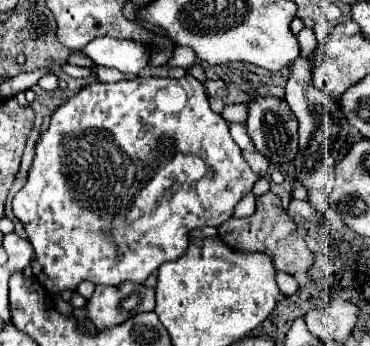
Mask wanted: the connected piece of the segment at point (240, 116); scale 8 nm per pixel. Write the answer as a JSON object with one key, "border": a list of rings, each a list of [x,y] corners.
{"border":[[[226,105],[224,111],[222,111],[222,117],[224,117],[228,123],[240,123],[240,125],[246,125],[246,119],[248,119],[248,107],[246,107],[246,105]]]}

